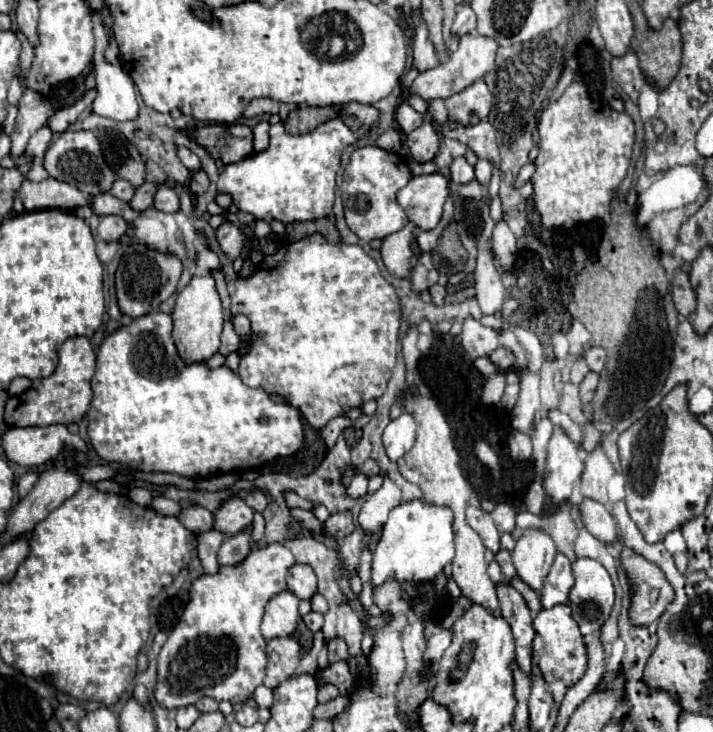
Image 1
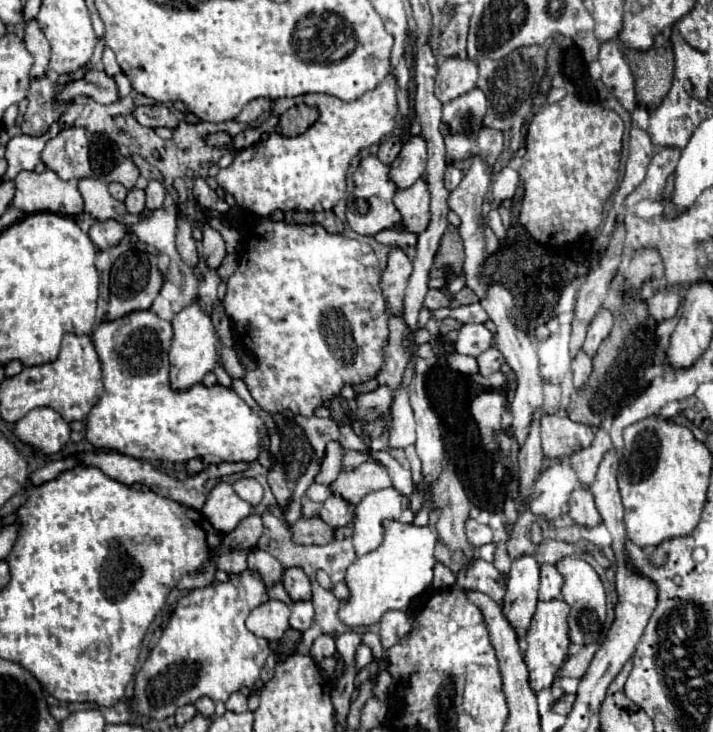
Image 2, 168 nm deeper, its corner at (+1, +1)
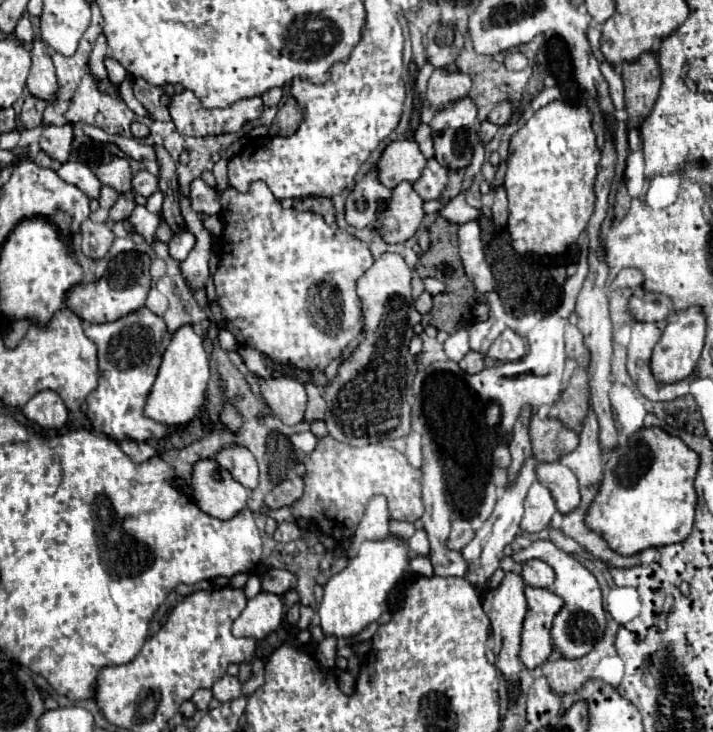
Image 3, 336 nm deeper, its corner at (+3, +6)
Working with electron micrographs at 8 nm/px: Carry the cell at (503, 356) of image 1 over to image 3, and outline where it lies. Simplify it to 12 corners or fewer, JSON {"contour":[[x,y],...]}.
{"contour":[[469,351],[461,361],[465,373],[485,369],[485,355]]}

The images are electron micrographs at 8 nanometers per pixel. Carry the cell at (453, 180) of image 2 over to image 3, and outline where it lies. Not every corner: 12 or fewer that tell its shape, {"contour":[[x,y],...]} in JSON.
{"contour":[[435,159],[417,183],[415,191],[425,199],[435,199],[447,185],[447,169]]}

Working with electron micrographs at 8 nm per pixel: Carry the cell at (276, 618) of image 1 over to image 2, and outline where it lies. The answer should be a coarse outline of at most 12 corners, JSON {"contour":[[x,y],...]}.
{"contour":[[267,600],[251,612],[247,628],[273,642],[289,628],[291,608]]}

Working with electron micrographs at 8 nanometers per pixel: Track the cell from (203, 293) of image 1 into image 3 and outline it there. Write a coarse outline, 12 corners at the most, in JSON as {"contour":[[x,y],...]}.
{"contour":[[193,325],[163,353],[147,417],[183,425],[199,415],[211,375]]}

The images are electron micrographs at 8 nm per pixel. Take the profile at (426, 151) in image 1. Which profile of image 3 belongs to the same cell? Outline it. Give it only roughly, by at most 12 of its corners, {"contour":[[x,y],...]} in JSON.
{"contour":[[411,139],[389,143],[379,179],[389,189],[415,183],[427,159]]}

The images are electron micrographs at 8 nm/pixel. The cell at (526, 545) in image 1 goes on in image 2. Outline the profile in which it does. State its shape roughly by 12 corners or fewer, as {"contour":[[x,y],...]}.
{"contour":[[513,560],[503,616],[523,638],[535,614],[539,562]]}

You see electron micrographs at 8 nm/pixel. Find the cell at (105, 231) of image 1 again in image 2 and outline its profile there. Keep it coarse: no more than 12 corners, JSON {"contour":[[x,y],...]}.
{"contour":[[97,220],[87,236],[97,250],[109,250],[125,236],[117,220]]}

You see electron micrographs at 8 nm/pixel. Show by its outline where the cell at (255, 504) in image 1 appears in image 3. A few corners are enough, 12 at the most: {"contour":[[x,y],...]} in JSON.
{"contour":[[229,447],[215,455],[243,487],[259,483],[257,461],[245,447]]}

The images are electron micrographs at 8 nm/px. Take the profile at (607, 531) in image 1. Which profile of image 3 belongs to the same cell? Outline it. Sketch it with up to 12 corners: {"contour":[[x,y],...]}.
{"contour":[[559,461],[541,463],[537,479],[551,489],[557,509],[571,513],[581,503],[573,471]]}

